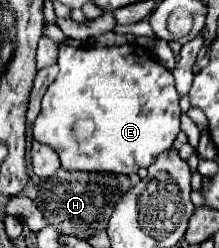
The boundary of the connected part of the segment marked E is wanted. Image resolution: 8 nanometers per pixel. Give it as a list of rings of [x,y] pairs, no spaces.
[[[57,46],[61,72],[43,96],[33,138],[55,146],[63,168],[133,174],[171,148],[181,130],[179,94],[171,72],[143,46]]]

